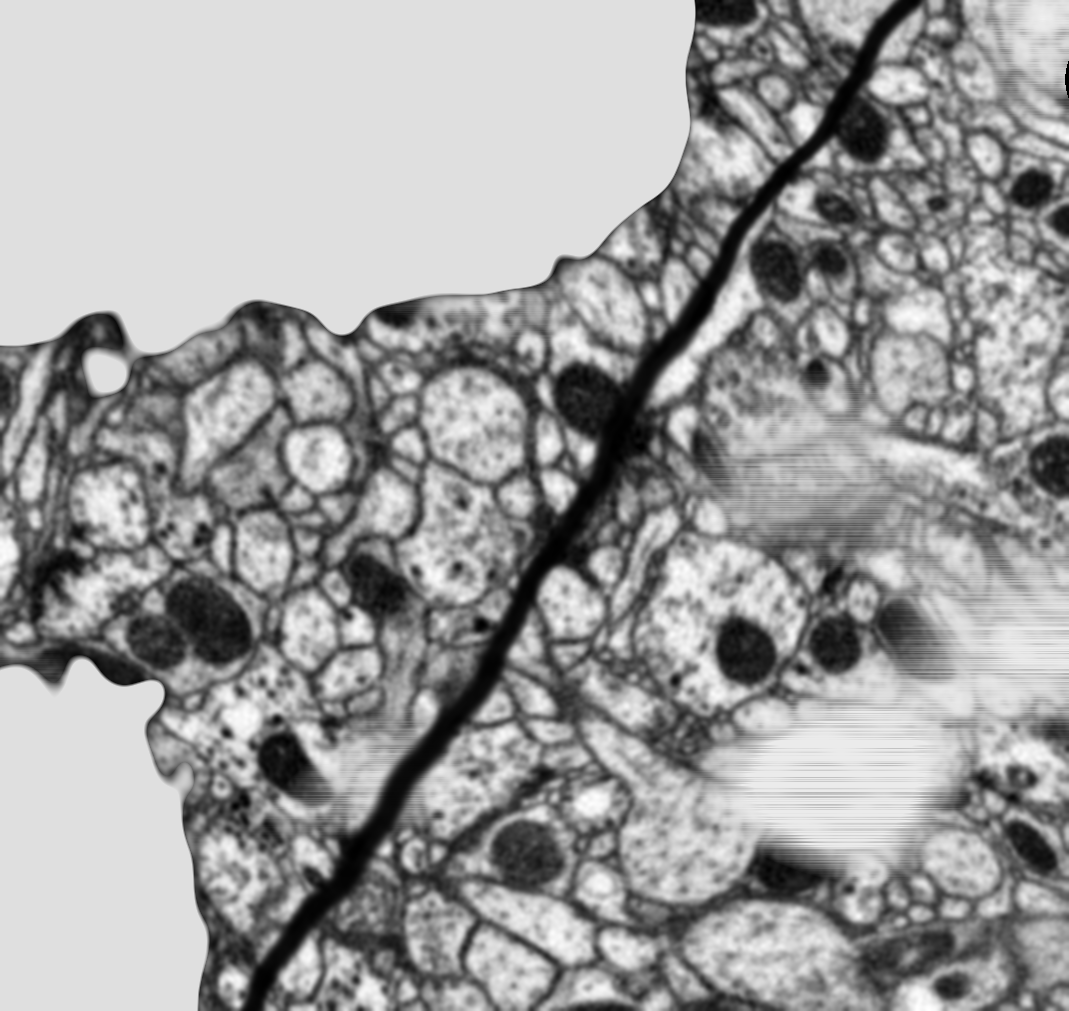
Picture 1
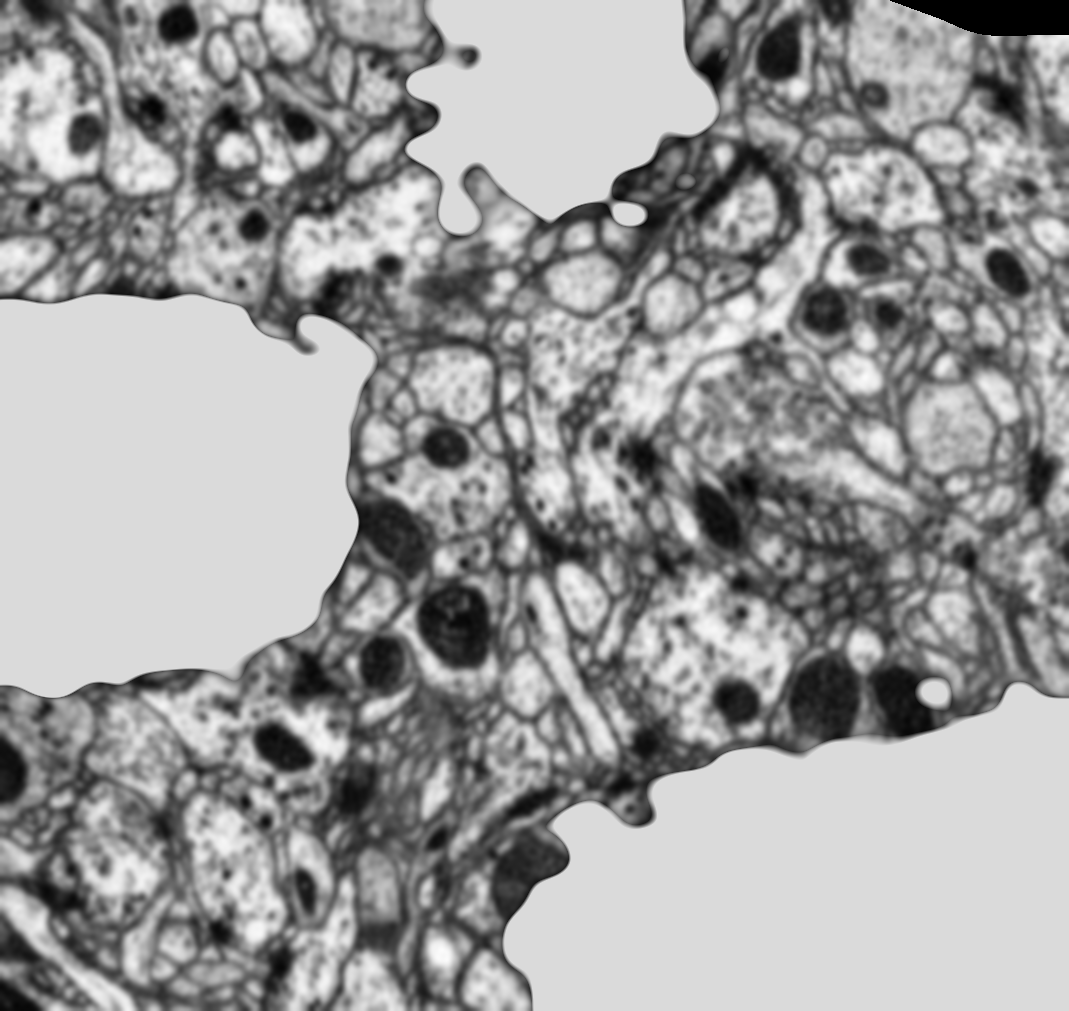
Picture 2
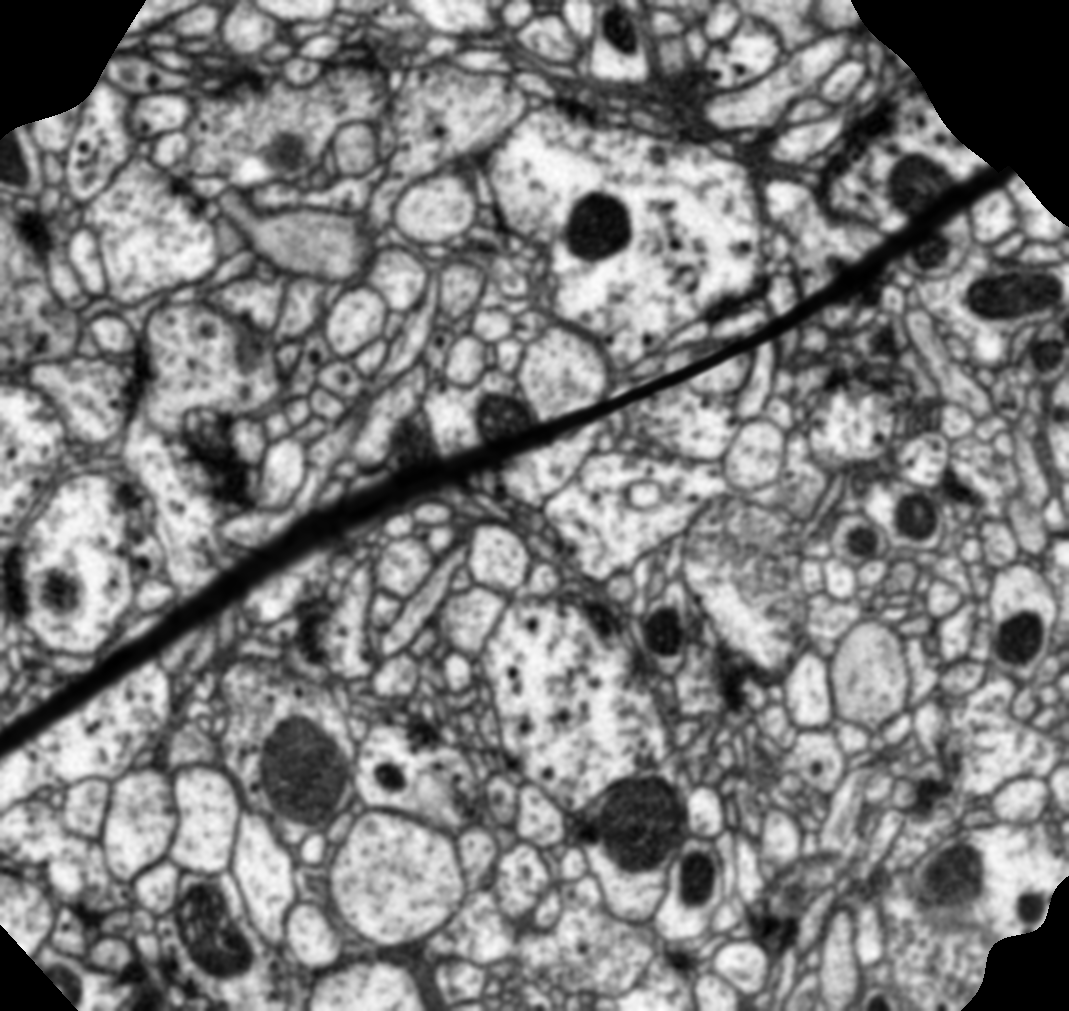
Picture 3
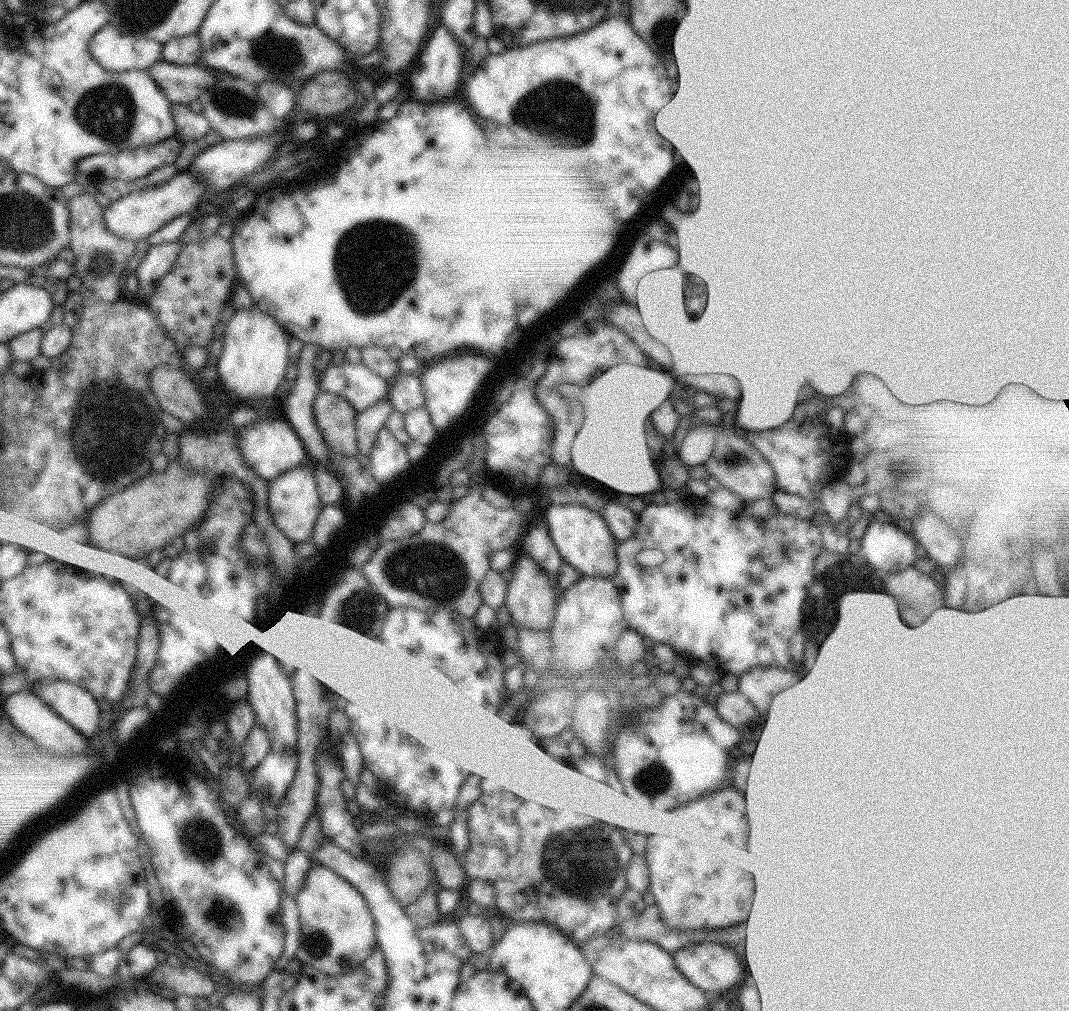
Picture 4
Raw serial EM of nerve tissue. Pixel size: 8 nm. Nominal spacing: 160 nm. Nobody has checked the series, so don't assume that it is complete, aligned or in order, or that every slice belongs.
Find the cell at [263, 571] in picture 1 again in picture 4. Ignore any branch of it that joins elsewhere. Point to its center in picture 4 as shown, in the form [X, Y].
[294, 500]

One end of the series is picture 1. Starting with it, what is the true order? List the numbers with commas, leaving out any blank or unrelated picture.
1, 2, 3, 4

